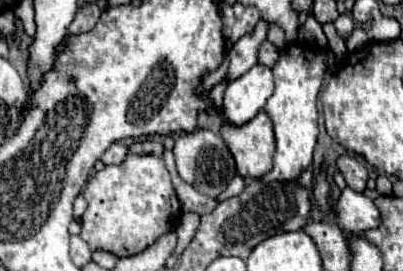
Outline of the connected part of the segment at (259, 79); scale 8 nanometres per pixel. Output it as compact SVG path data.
M255 64L235 82L229 82L223 98L223 120L235 126L249 122L259 110L263 110L271 94L273 70L269 66Z

